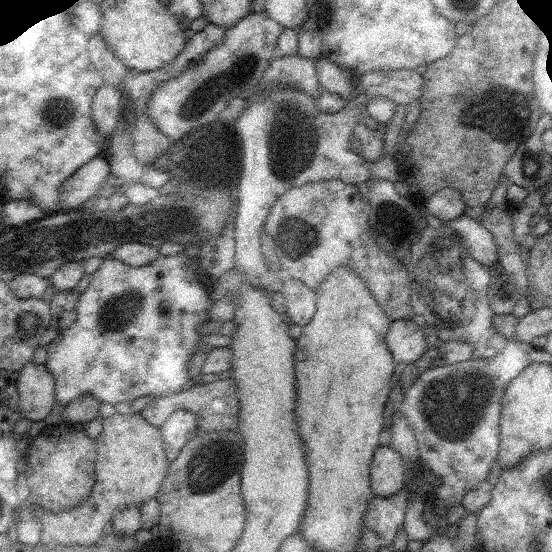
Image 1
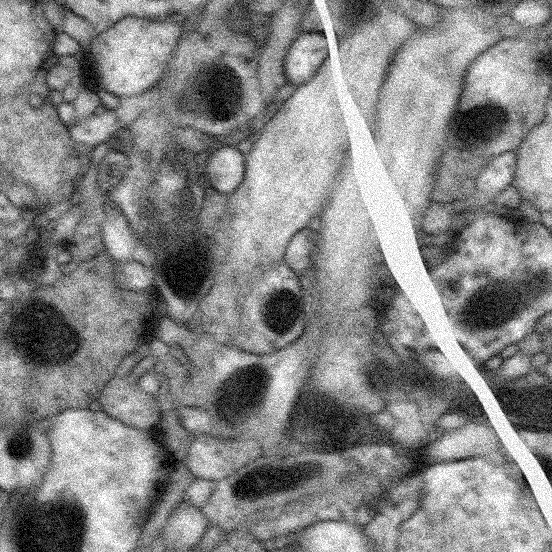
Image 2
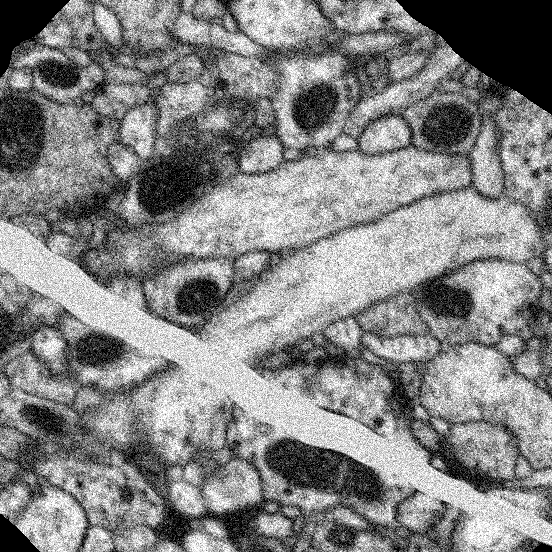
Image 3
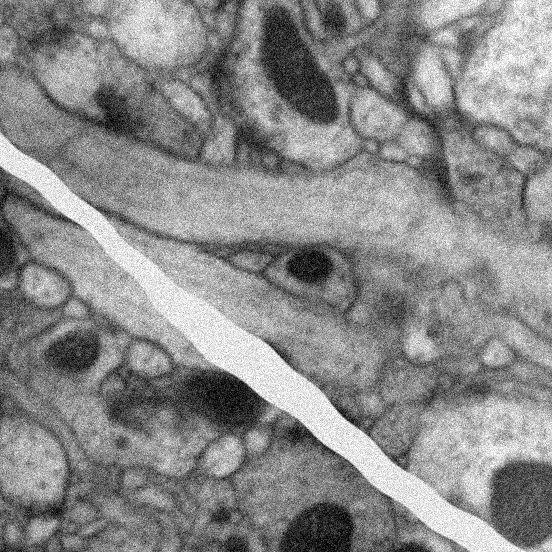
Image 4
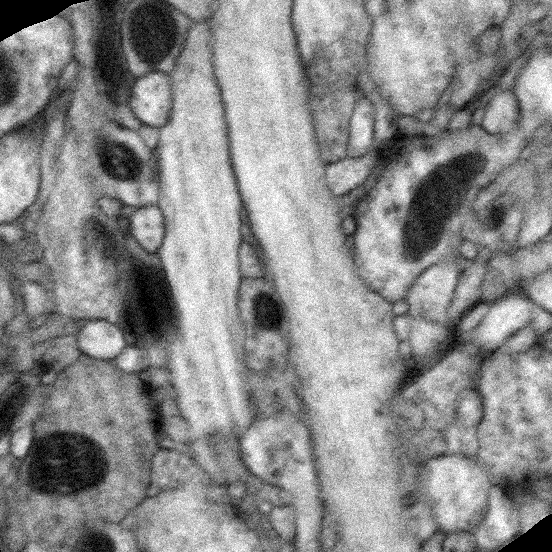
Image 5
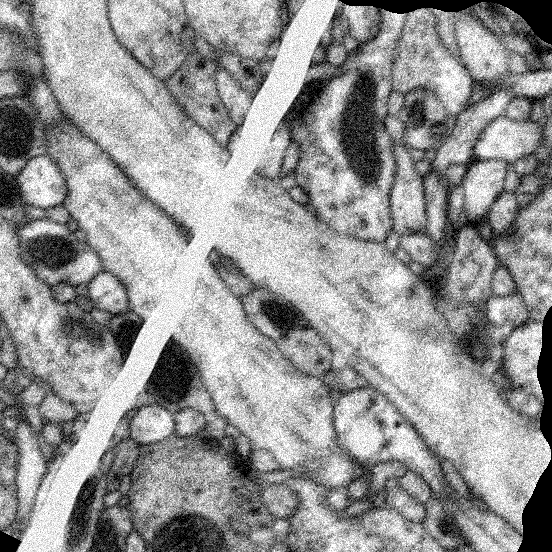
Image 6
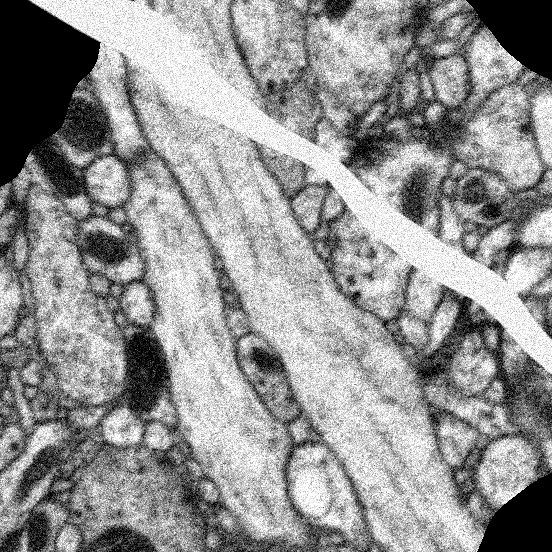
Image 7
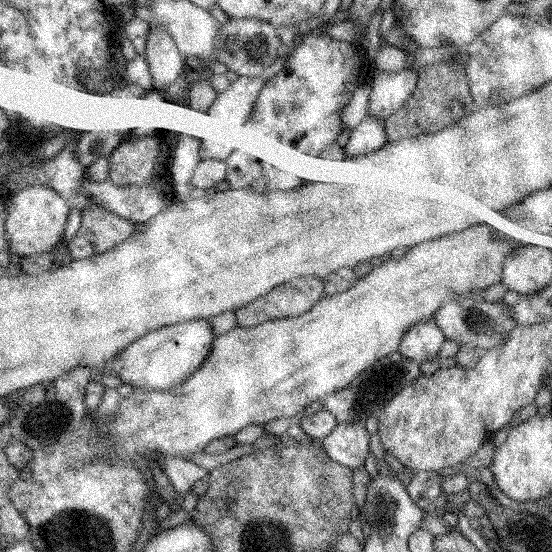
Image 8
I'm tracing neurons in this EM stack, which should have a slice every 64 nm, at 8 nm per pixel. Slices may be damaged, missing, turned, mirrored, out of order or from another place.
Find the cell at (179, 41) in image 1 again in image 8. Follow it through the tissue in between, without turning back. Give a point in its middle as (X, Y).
(35, 217)

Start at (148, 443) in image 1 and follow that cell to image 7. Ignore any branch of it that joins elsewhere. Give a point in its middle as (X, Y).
(360, 27)

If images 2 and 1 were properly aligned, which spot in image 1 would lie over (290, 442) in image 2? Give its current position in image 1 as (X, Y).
(227, 123)

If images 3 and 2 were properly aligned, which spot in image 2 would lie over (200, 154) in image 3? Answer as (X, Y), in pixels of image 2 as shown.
(185, 216)

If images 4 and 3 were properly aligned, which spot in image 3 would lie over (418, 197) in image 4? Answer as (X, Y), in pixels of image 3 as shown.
(152, 442)

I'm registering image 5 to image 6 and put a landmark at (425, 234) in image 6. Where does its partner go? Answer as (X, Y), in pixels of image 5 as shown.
(433, 323)

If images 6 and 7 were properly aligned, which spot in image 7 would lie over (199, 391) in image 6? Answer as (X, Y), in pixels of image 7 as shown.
(172, 411)

